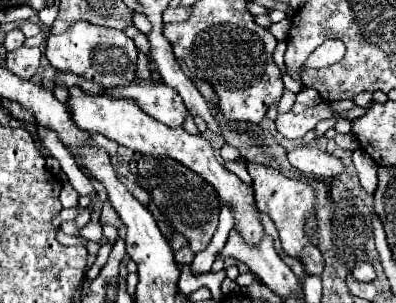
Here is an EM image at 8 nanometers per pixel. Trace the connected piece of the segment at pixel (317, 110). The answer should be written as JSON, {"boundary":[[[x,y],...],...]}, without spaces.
{"boundary":[[[321,101],[319,105],[315,107],[309,107],[305,109],[303,113],[293,113],[293,111],[287,111],[287,113],[277,113],[277,119],[275,119],[275,127],[277,131],[287,137],[287,139],[303,139],[303,135],[311,129],[315,129],[315,125],[327,117],[333,117],[335,111],[325,103]]]}

